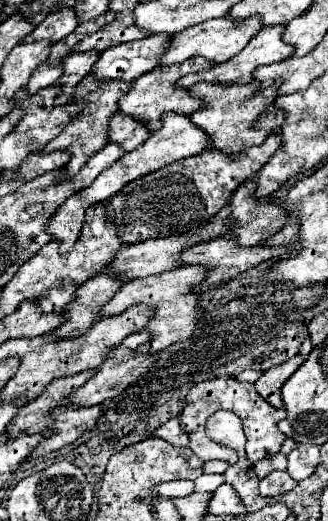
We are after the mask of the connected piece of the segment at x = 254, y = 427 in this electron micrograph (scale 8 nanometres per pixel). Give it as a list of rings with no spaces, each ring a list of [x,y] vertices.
[[[215,378],[215,380],[207,380],[207,382],[201,382],[201,386],[195,386],[189,390],[189,396],[187,396],[187,404],[179,416],[181,420],[181,428],[187,432],[189,436],[189,448],[205,462],[209,460],[225,460],[227,464],[235,464],[235,452],[233,450],[227,450],[215,442],[211,442],[207,436],[205,436],[205,422],[207,418],[211,416],[211,410],[219,410],[219,408],[225,408],[225,410],[231,410],[235,414],[239,414],[241,422],[243,422],[243,430],[247,430],[247,458],[255,464],[263,458],[269,458],[273,454],[279,454],[283,442],[285,442],[285,434],[281,434],[277,430],[277,424],[279,420],[285,418],[285,410],[279,410],[279,408],[273,408],[269,402],[265,402],[253,384],[247,384],[247,382],[237,382],[235,378]]]

